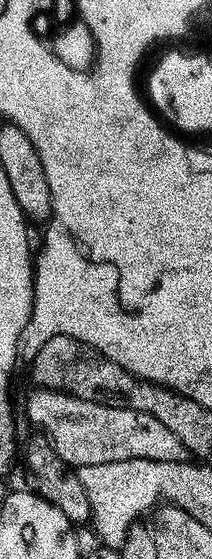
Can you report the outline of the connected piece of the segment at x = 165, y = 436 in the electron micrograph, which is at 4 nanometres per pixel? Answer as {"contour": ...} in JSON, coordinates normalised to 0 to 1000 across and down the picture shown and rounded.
{"contour":[[[156,699],[132,716],[132,751],[245,792],[307,830],[373,841],[406,834],[500,834],[519,826],[703,823],[863,830],[896,810],[745,748],[580,726],[495,726],[373,716],[302,701]]]}

